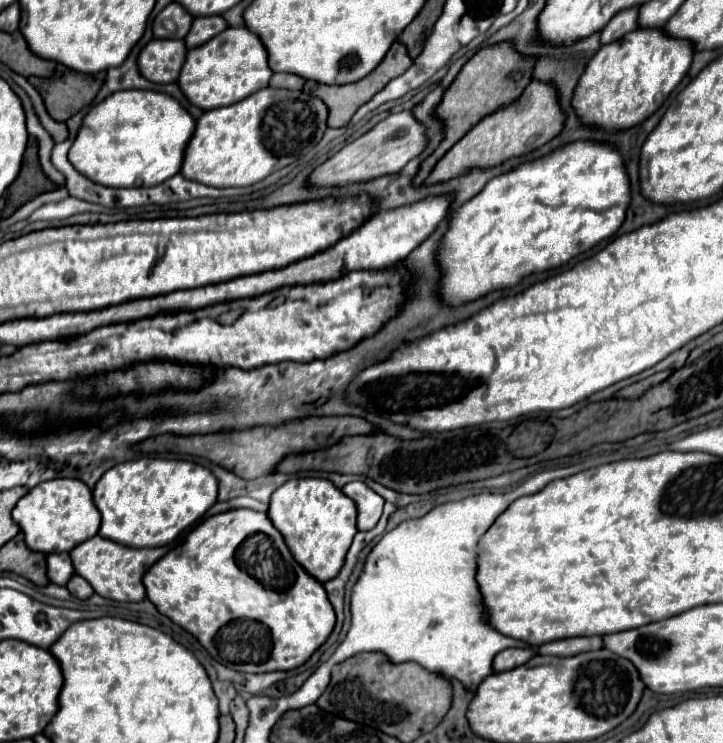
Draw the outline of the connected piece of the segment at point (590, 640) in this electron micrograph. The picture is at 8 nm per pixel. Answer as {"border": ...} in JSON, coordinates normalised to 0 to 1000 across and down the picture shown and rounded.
{"border":[[[812,856],[812,859],[781,859],[748,867],[743,872],[743,880],[754,883],[795,883],[804,878],[817,878],[831,872],[831,856]]]}

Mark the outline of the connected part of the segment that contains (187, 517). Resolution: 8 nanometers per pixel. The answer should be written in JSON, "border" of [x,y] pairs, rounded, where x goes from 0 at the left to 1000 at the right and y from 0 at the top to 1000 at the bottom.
{"border":[[[195,616],[162,624],[151,630],[129,657],[129,676],[140,689],[137,719],[148,727],[159,727],[181,738],[214,738],[237,732],[256,711],[270,705],[300,673],[300,646],[297,641],[267,622],[256,619],[223,619],[223,616]]]}

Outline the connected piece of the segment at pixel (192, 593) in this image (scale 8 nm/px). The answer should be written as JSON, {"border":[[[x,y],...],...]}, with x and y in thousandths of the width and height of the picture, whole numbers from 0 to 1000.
{"border":[[[325,684],[284,697],[253,732],[203,767],[198,786],[225,829],[267,853],[300,891],[328,904],[414,899],[463,843],[447,786],[408,756],[372,694],[355,686]]]}

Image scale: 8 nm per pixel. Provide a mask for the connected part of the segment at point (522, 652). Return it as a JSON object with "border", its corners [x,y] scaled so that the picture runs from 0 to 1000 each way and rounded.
{"border":[[[701,872],[690,878],[682,888],[682,902],[685,904],[698,904],[715,896],[723,896],[729,888],[740,883],[740,875],[726,875],[726,872]]]}

